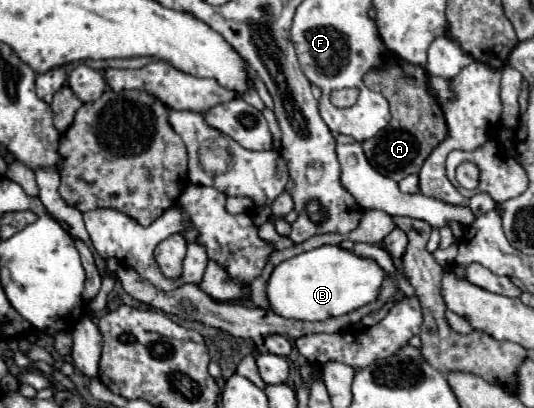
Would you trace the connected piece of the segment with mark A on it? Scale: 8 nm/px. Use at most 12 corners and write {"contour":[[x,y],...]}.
{"contour":[[386,54],[364,76],[392,110],[362,142],[374,170],[418,174],[446,138],[428,72]]}

